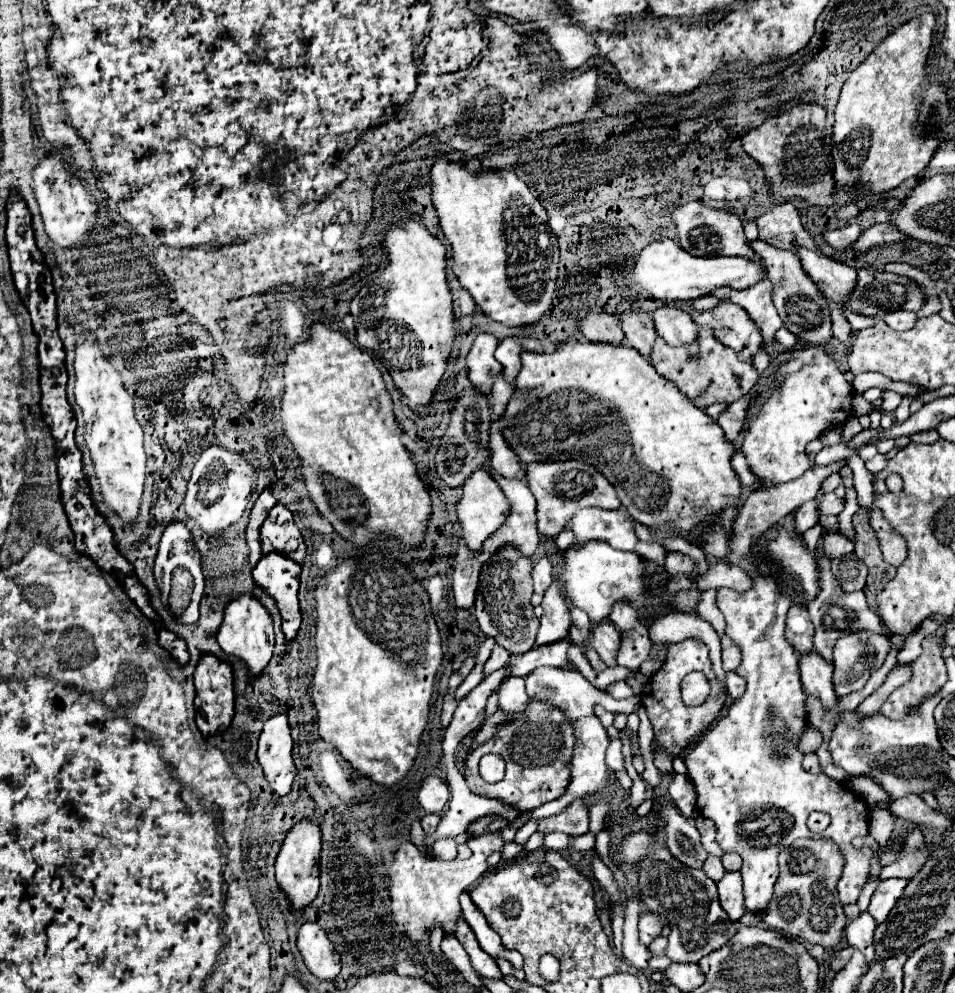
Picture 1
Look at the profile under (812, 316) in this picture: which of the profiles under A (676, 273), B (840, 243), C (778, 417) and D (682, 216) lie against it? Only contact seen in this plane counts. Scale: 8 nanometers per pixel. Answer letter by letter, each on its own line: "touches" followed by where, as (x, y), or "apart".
A: touches (765, 269)
B: apart
C: touches (815, 345)
D: touches (755, 252)

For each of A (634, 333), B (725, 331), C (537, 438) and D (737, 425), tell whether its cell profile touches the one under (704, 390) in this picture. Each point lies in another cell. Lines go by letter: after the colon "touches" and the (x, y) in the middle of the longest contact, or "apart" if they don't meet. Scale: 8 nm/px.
A: touches (652, 348)
B: touches (724, 345)
C: touches (676, 386)
D: touches (739, 398)

